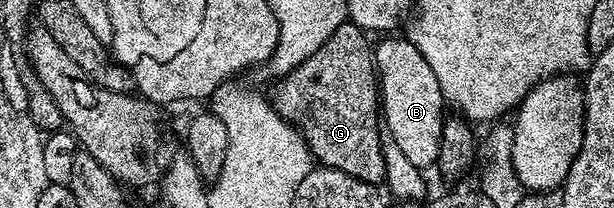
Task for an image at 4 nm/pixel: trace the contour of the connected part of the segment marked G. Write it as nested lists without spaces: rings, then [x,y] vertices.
[[[350,22],[336,23],[333,34],[329,34],[327,41],[317,50],[313,50],[313,54],[309,54],[309,58],[305,58],[305,62],[301,62],[301,66],[297,66],[291,72],[282,73],[282,75],[276,79],[279,81],[276,82],[275,89],[272,90],[271,96],[269,92],[269,104],[270,107],[271,104],[275,107],[275,112],[281,119],[288,120],[291,124],[296,124],[296,126],[303,131],[303,136],[301,136],[302,143],[306,144],[307,148],[311,151],[312,157],[314,157],[322,167],[341,170],[345,174],[349,174],[366,184],[379,186],[387,179],[387,175],[385,174],[385,154],[383,153],[384,133],[381,131],[381,93],[375,70],[373,44],[372,41],[369,42],[367,39],[369,39],[368,33],[358,28],[357,25]]]

